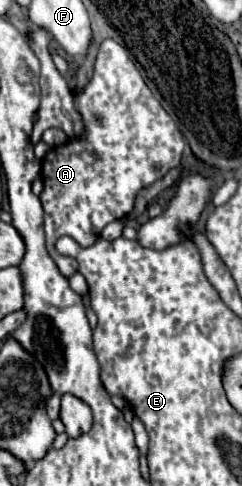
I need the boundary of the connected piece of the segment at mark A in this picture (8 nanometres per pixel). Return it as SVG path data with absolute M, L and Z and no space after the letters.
M106 39L100 45L94 75L86 85L86 89L80 95L76 95L74 103L76 109L82 113L82 119L86 123L86 133L78 139L70 139L66 145L52 147L48 151L48 155L42 161L44 191L40 195L44 207L46 249L64 277L74 275L78 271L78 263L76 259L64 257L56 251L54 247L56 239L62 235L70 235L80 247L90 247L92 243L96 243L100 231L108 223L116 219L124 219L132 211L134 197L142 187L154 183L158 177L164 177L172 167L180 165L182 151L184 151L184 139L180 129L144 83L128 49L112 39Z

